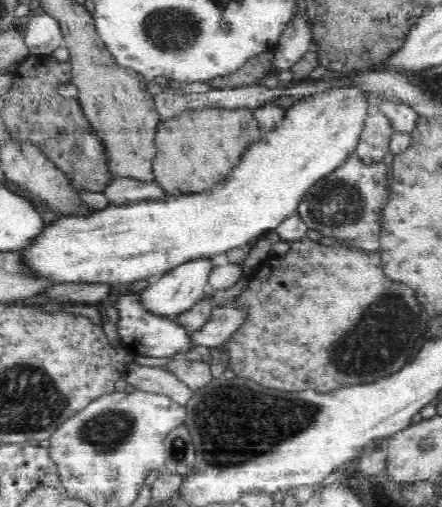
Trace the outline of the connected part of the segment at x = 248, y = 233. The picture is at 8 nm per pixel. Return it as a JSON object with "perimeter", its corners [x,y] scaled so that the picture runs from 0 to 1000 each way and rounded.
{"perimeter":[[[799,170],[756,174],[747,179],[722,183],[719,187],[670,195],[670,203],[663,211],[647,219],[645,233],[636,235],[615,258],[595,266],[590,276],[579,278],[563,294],[559,294],[559,300],[543,310],[541,321],[525,333],[523,341],[495,361],[495,365],[484,365],[475,375],[462,379],[423,385],[400,383],[398,387],[378,385],[373,391],[364,393],[314,396],[310,400],[292,400],[274,406],[249,406],[224,416],[206,414],[197,420],[156,424],[149,430],[104,446],[102,452],[97,452],[97,460],[93,460],[70,483],[43,491],[43,497],[52,497],[52,515],[48,517],[52,517],[52,525],[57,525],[66,536],[84,540],[88,548],[111,552],[115,562],[149,560],[156,556],[251,560],[271,570],[274,562],[283,556],[301,558],[314,550],[337,550],[344,554],[428,513],[439,513],[441,509],[477,509],[482,503],[511,499],[518,491],[527,491],[527,487],[545,487],[548,483],[563,479],[563,475],[572,477],[577,471],[581,473],[581,467],[586,467],[590,460],[622,456],[624,448],[631,446],[640,434],[649,432],[649,428],[658,428],[663,420],[674,418],[676,402],[690,393],[688,385],[697,379],[697,373],[704,371],[708,363],[715,363],[717,357],[749,343],[756,333],[776,325],[790,306],[805,298],[817,274],[817,262],[821,262],[824,239],[835,227],[839,209],[835,187],[826,185],[821,178],[799,174]]]}

